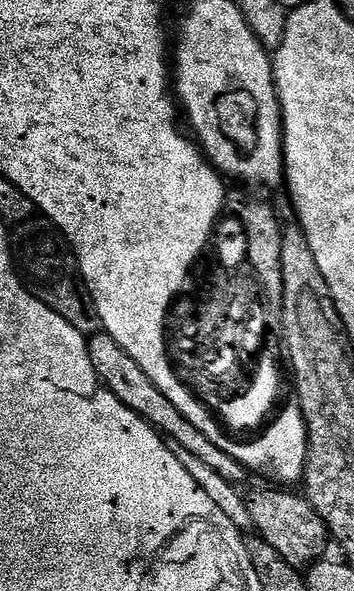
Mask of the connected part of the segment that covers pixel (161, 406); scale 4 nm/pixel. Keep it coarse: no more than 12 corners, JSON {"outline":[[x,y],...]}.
{"outline":[[107,333],[88,339],[99,382],[165,440],[230,483],[247,467],[190,425]]}

